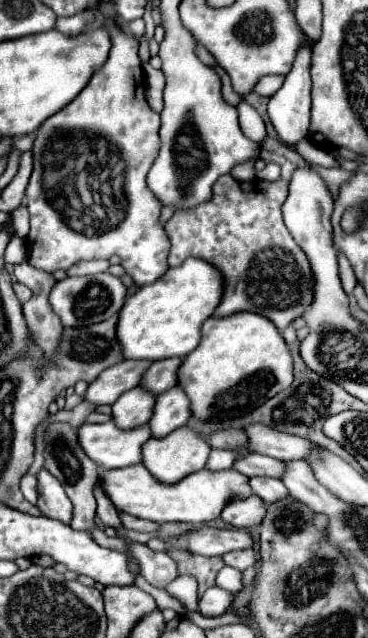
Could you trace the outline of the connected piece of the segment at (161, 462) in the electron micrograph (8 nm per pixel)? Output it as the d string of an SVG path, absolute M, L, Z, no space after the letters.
M180 427L164 439L148 439L148 443L144 443L144 449L142 449L142 463L156 481L170 485L204 469L208 453L210 453L210 445L198 433L190 431L188 427Z

